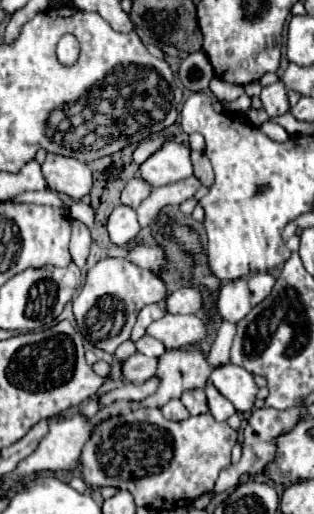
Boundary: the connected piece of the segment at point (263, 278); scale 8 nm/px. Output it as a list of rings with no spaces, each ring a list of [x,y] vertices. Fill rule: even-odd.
[[[258,272],[248,278],[248,286],[252,292],[252,304],[260,304],[274,288],[274,278],[268,272]]]

